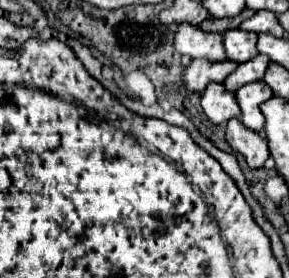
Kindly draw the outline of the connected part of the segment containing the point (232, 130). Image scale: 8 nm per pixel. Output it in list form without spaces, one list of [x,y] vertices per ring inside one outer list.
[[[237,118],[229,120],[225,138],[235,152],[241,152],[247,158],[247,164],[251,168],[261,168],[263,162],[269,158],[267,140],[253,130],[245,130],[245,126],[241,126],[241,120]]]

